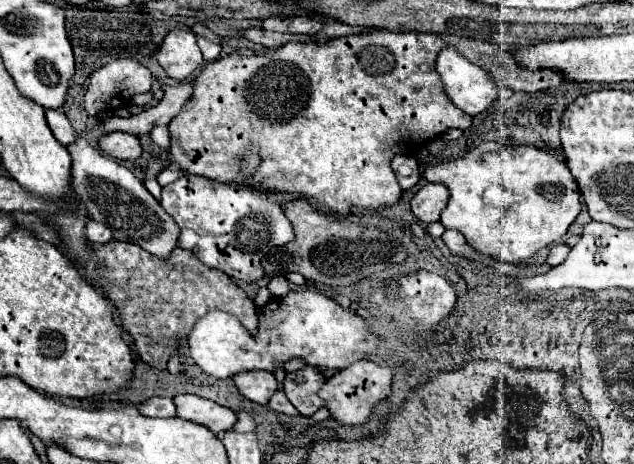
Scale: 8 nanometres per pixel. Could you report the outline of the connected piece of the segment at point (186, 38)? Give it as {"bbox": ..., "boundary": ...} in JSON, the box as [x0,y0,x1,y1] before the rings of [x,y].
{"bbox":[154,29,204,81],"boundary":[[[172,29],[164,37],[162,45],[154,53],[154,61],[158,61],[168,77],[176,81],[184,81],[204,63],[196,43],[196,35],[184,29]]]}

